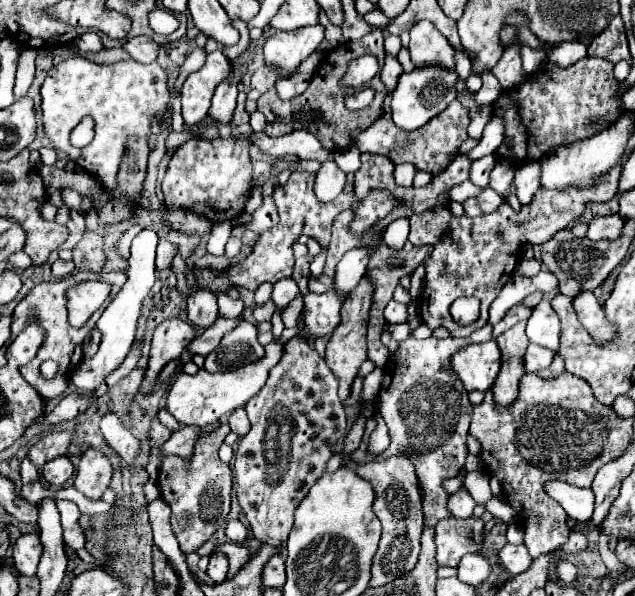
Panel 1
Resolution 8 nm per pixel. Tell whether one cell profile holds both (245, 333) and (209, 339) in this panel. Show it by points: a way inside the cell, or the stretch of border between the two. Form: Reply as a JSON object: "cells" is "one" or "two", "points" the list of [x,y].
{"cells":"two","points":[[205,357],[220,345],[223,335],[235,329],[243,319]]}

